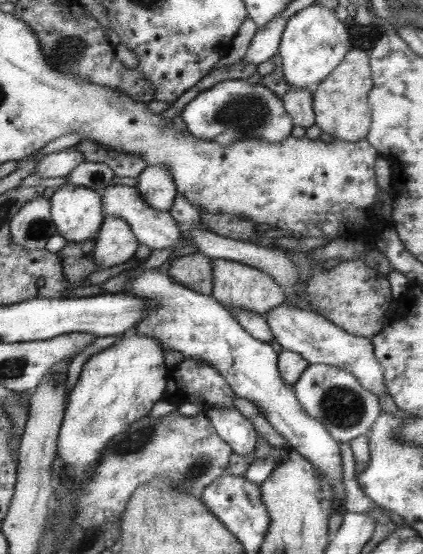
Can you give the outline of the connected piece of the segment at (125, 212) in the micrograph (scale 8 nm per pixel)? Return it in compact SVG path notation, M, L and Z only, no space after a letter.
M110 182L99 195L103 216L119 218L126 221L130 225L135 238L139 240L139 244L146 245L151 251L174 246L175 249L179 249L188 243L188 239L182 235L177 222L172 219L169 213L149 207L134 186L126 187Z

